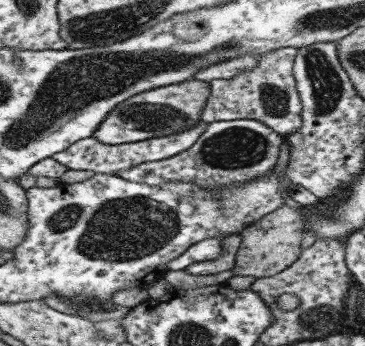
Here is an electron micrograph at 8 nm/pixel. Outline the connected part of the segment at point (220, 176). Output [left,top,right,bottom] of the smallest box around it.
[112,119,285,189]

